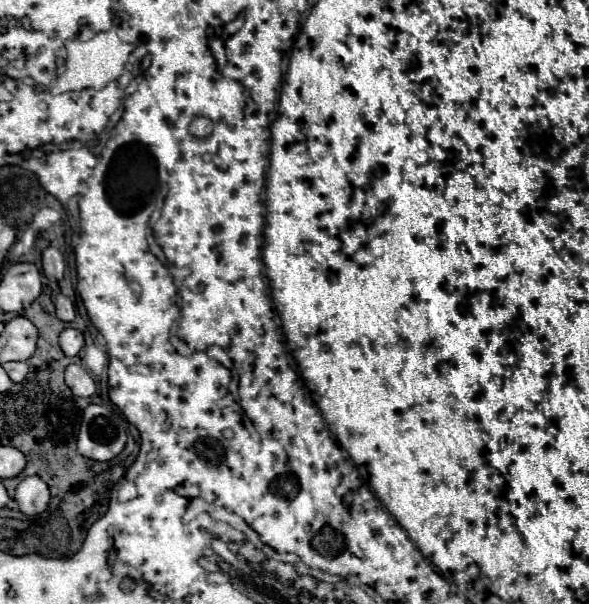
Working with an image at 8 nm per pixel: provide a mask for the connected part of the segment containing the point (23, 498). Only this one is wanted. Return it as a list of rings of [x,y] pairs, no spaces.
[[[28,476],[24,478],[18,486],[16,486],[16,494],[14,500],[18,502],[20,512],[34,516],[34,514],[42,514],[48,506],[50,500],[50,490],[48,486],[42,482],[42,478],[38,476]]]

